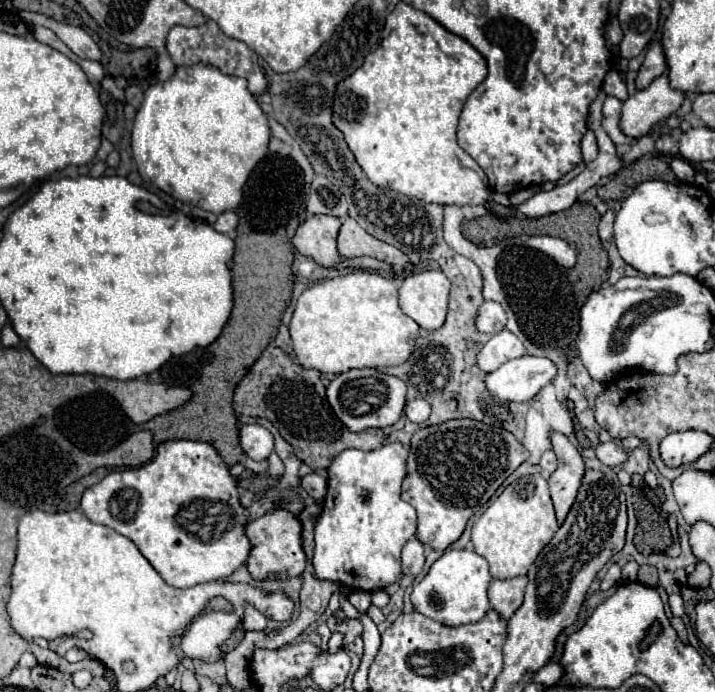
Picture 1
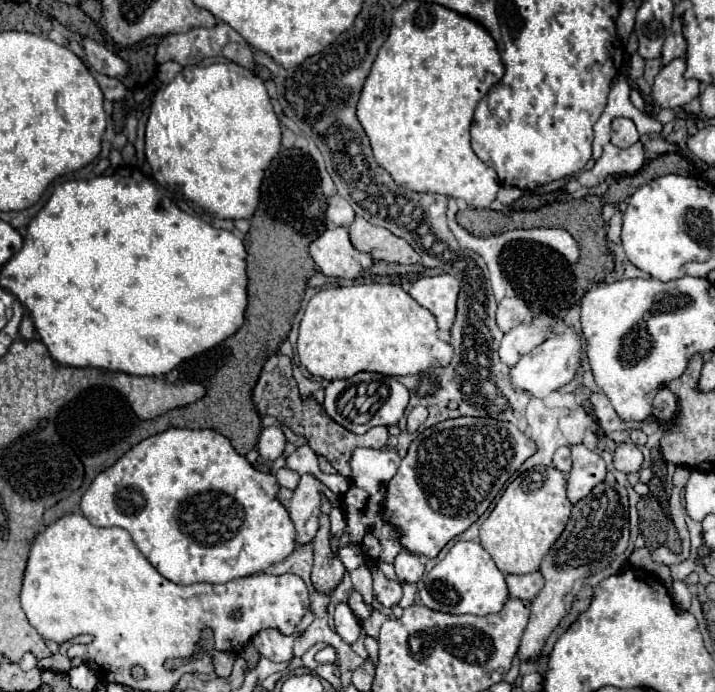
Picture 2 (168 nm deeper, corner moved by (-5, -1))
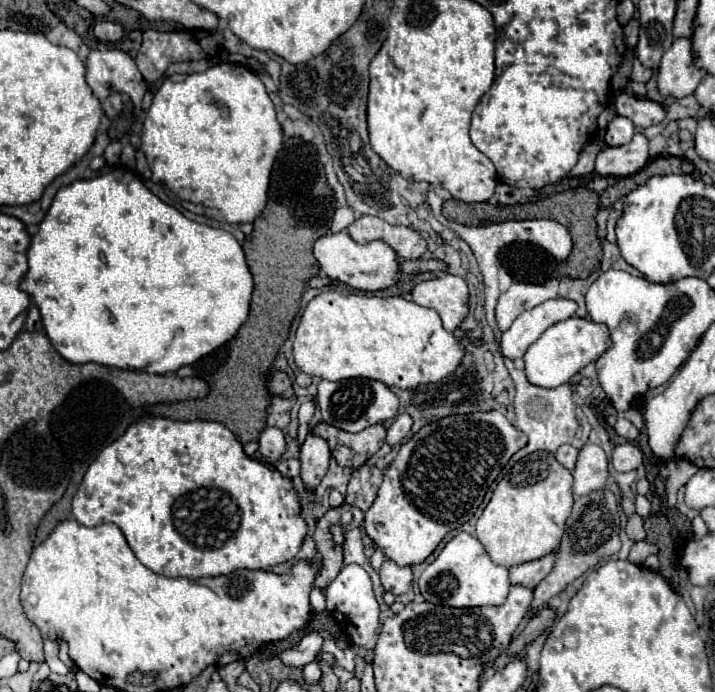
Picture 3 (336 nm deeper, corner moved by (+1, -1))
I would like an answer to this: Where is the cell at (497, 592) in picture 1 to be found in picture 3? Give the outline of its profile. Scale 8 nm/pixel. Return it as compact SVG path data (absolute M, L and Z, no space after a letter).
M551 551L549 555L529 561L529 563L521 563L509 569L511 573L511 583L513 585L525 585L527 589L535 589L553 569L553 563L557 559L557 553Z

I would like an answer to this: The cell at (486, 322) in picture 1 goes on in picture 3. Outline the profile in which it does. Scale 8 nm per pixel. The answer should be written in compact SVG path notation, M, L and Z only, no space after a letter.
M547 279L543 283L515 283L505 293L501 293L497 303L497 325L501 331L507 331L511 323L527 309L557 297L559 279Z

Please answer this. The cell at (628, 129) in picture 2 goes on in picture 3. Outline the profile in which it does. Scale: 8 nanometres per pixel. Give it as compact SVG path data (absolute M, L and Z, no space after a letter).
M615 117L605 133L605 143L609 147L617 147L617 145L625 145L633 139L635 135L635 125L631 119L627 117Z

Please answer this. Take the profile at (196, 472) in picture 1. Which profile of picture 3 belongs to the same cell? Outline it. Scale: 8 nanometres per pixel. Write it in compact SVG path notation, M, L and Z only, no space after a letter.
M143 413L135 423L129 425L129 429L115 439L111 445L107 445L97 457L95 461L89 465L75 497L73 497L73 515L75 519L85 525L85 527L95 527L101 523L115 523L129 547L133 549L133 553L137 555L137 559L149 567L155 573L167 575L167 577L189 577L189 579L197 579L197 577L217 577L217 575L227 575L235 569L271 569L273 565L285 563L289 559L293 559L301 545L303 539L307 535L307 523L301 517L301 501L299 495L291 483L291 479L283 477L277 469L269 469L265 463L251 459L249 455L245 455L243 445L237 441L237 437L223 425L217 421L173 421L169 417L155 417L149 413Z

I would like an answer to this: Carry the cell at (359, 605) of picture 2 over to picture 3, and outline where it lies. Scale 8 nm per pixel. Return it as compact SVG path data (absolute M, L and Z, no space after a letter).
M345 565L335 581L325 589L327 595L327 611L335 617L339 627L351 639L353 645L363 649L373 649L377 643L379 631L379 603L373 593L373 583L367 571L361 565Z

